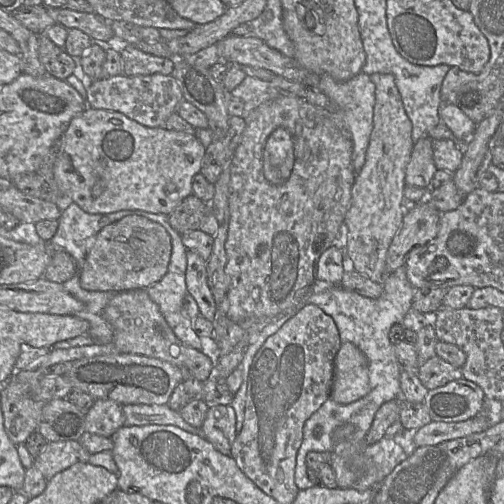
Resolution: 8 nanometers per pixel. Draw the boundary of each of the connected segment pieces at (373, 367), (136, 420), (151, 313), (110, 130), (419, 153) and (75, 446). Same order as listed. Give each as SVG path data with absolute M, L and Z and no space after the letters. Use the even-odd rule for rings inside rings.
M405 265L400 266L392 273L386 275L382 284L383 293L376 299L365 297L353 290L342 288L341 286L320 289L319 292L314 292L304 302L274 316L278 317L277 320L269 323L259 332L256 340L250 343L246 348L243 359L239 365L243 374L243 380L231 403L236 415L235 429L237 434L241 431L244 420L248 375L254 356L266 339L276 333L290 317L295 315L304 306L308 304L317 305L327 315L331 316L339 331L341 343L351 342L363 352L368 360L370 391L367 395L355 402L344 405L336 403L329 397L304 423L303 438L297 452L294 473L294 481L299 490L305 490L314 486L314 483L309 480L307 475L307 453L315 451L329 455L332 451L331 436L336 427L346 423L353 424L355 426L353 439L362 441L365 439L375 414L382 404L391 400L400 400L401 402L402 390L400 386L400 372L402 366L395 355L394 345L390 342L389 331L394 324L402 323L407 312L412 309L412 301L416 289L410 284L407 278ZM317 426L321 427L320 436L315 436L313 433Z
M125 405L122 407L125 416L124 426L173 425L182 430L204 437L202 428L196 428L184 421L179 412L164 405Z
M135 289L116 292L114 296L108 301L107 305L104 307L100 315L110 326L112 330L111 343L120 353L142 355L169 362L179 369L185 368L188 373L191 373L195 379L201 382L204 382L206 379L208 379L208 377L213 376L213 353L210 353L208 349L197 350L187 345L184 345L176 337L173 330L166 322L165 318L159 310L158 305L150 299L146 289Z
M87 107L69 122L59 140L54 178L63 200L76 203L89 214L142 210L169 215L184 198L192 194L192 179L200 172L205 150L195 135L165 128L149 128L120 112Z
M424 136L413 145L406 167L405 184L430 189L437 170L433 160L433 139Z
M76 440L48 442L34 459L34 466L50 480L76 463L88 462L91 454Z

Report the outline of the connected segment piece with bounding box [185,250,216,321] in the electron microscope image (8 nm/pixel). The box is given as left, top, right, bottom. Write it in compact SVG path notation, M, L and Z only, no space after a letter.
M187 250L186 288L196 301L200 315L207 320L215 318L216 304L207 279L207 261L196 252Z

